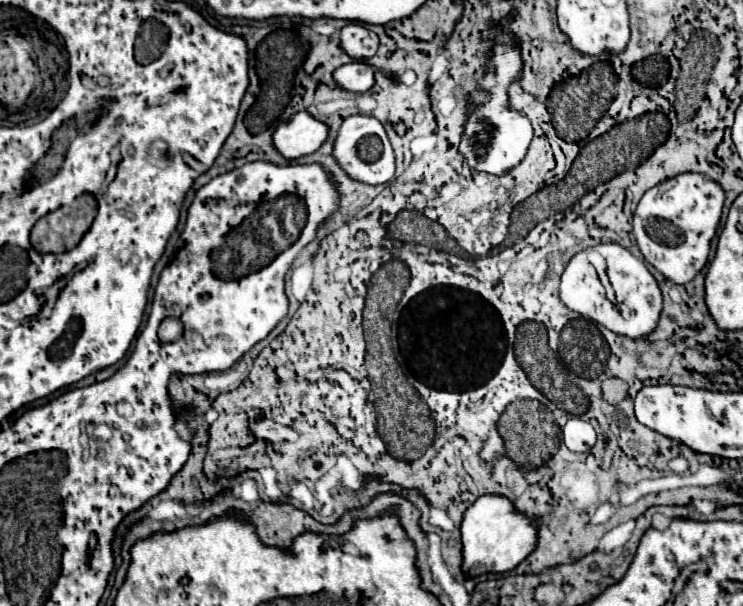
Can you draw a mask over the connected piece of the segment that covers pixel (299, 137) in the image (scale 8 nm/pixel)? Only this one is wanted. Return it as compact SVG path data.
M297 112L287 122L279 124L273 134L275 148L285 158L299 158L313 154L329 136L329 126L309 112Z

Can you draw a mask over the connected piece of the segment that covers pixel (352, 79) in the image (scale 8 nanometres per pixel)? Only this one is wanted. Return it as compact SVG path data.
M351 62L351 64L345 64L341 68L335 70L335 82L345 88L345 90L351 90L351 92L367 92L373 84L375 84L375 68L369 66L367 62Z

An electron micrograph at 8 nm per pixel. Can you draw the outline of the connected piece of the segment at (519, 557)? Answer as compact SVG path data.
M485 494L471 504L463 516L461 522L461 536L463 536L463 572L471 576L477 572L479 566L487 566L491 572L509 572L513 570L519 562L523 562L537 546L537 528L531 516L519 512L513 504L511 498L503 494Z

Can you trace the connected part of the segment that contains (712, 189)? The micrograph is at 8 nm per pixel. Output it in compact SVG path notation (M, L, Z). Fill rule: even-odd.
M681 172L649 188L633 214L633 232L645 260L675 284L691 282L707 264L723 202L725 192L721 184L699 172Z

